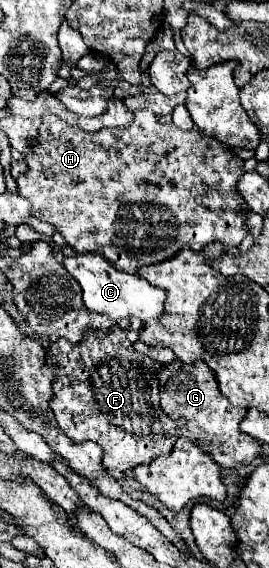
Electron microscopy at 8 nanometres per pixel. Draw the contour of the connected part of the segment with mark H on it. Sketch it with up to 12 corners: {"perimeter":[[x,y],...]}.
{"perimeter":[[136,110],[42,116],[30,214],[122,272],[248,236],[244,162]]}

